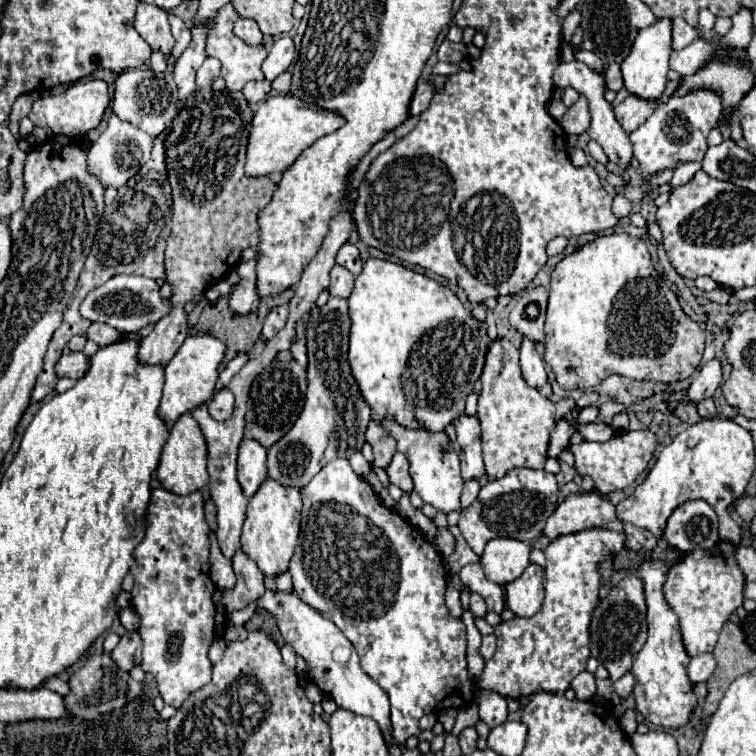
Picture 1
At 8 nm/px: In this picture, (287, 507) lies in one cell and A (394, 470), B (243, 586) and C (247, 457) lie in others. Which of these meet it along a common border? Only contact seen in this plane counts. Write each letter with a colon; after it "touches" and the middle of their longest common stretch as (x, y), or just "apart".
A: apart
B: touches (253, 560)
C: touches (258, 487)

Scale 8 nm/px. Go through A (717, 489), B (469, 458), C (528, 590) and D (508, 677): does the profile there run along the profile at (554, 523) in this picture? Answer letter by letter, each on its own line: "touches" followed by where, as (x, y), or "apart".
A: touches (618, 517)
B: apart
C: apart
D: touches (588, 529)

